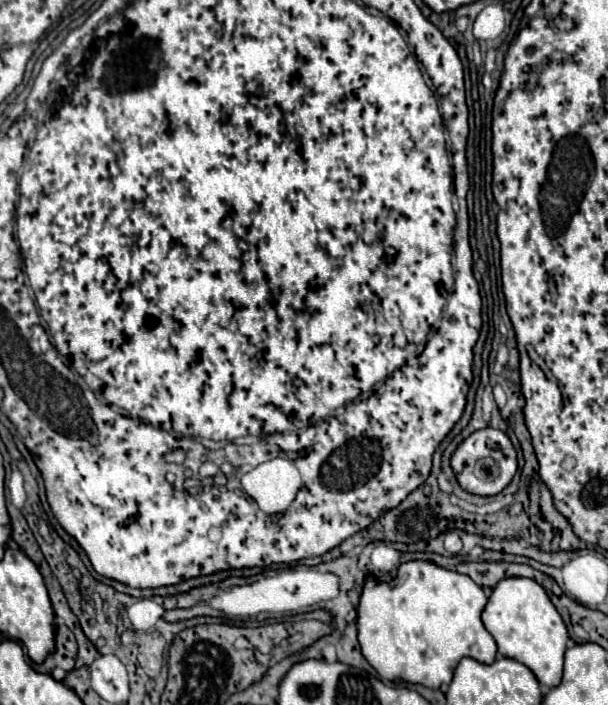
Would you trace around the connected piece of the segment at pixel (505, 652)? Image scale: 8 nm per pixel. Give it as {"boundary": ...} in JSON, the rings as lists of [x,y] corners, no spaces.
{"boundary":[[[522,577],[500,581],[488,599],[482,621],[494,637],[498,653],[502,657],[520,661],[536,675],[542,685],[550,689],[562,681],[562,663],[568,643],[568,631],[546,591],[536,581]]]}

